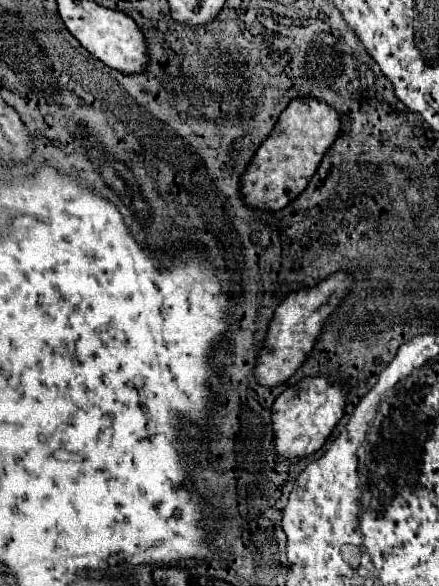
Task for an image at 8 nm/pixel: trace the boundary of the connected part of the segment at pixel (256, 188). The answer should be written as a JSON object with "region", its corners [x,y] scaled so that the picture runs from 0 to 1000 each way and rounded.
{"region":[[[688,164],[656,177],[638,195],[620,229],[597,242],[551,304],[551,331],[565,352],[638,358],[665,345],[720,297],[743,256],[774,225],[774,195],[738,171]]]}

